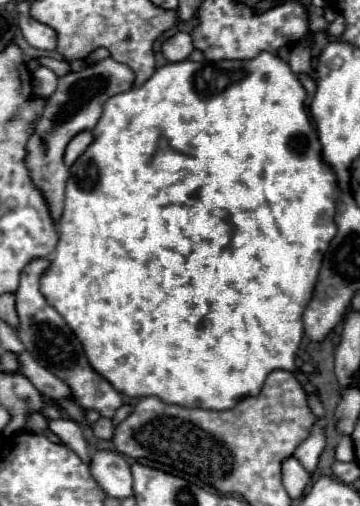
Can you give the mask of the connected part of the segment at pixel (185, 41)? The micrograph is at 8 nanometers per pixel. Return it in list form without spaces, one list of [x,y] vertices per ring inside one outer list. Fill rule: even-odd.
[[[177,32],[177,34],[173,34],[169,40],[163,42],[161,52],[163,52],[163,56],[165,56],[169,62],[187,60],[189,54],[193,52],[191,36],[189,36],[187,32]]]

